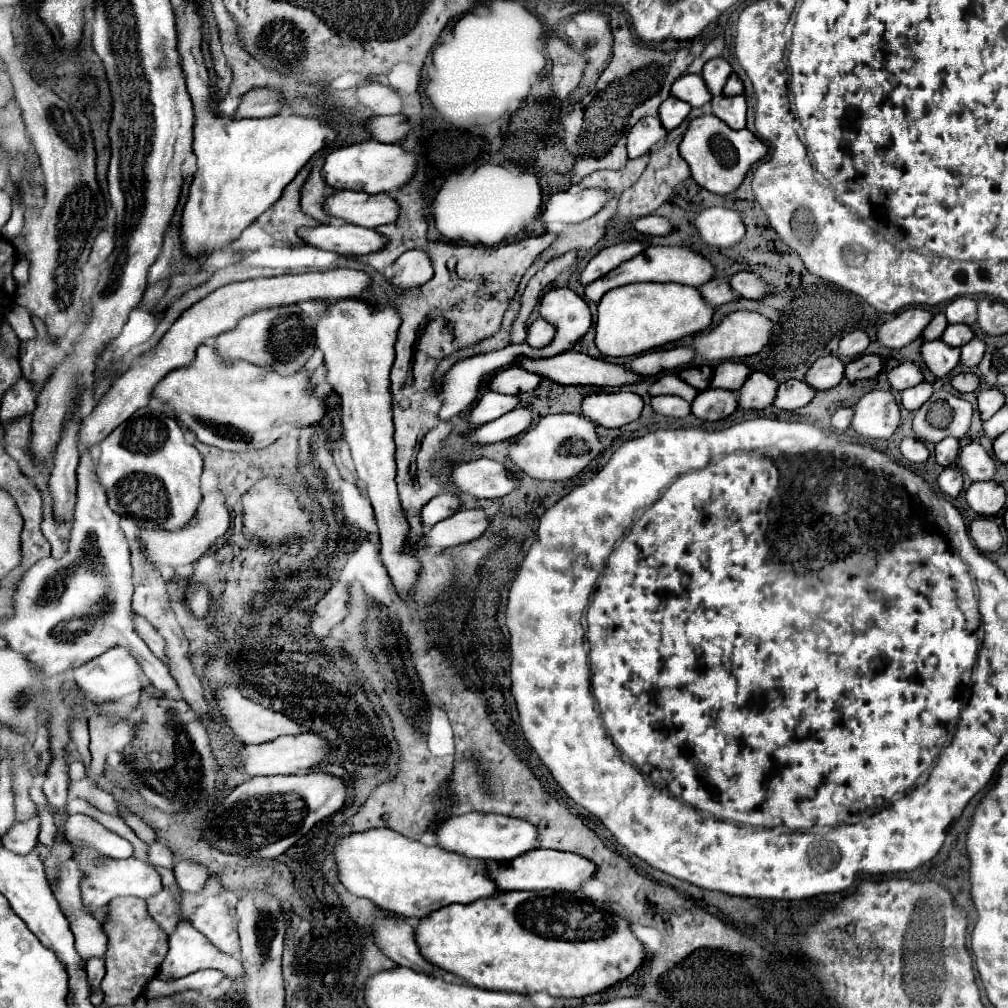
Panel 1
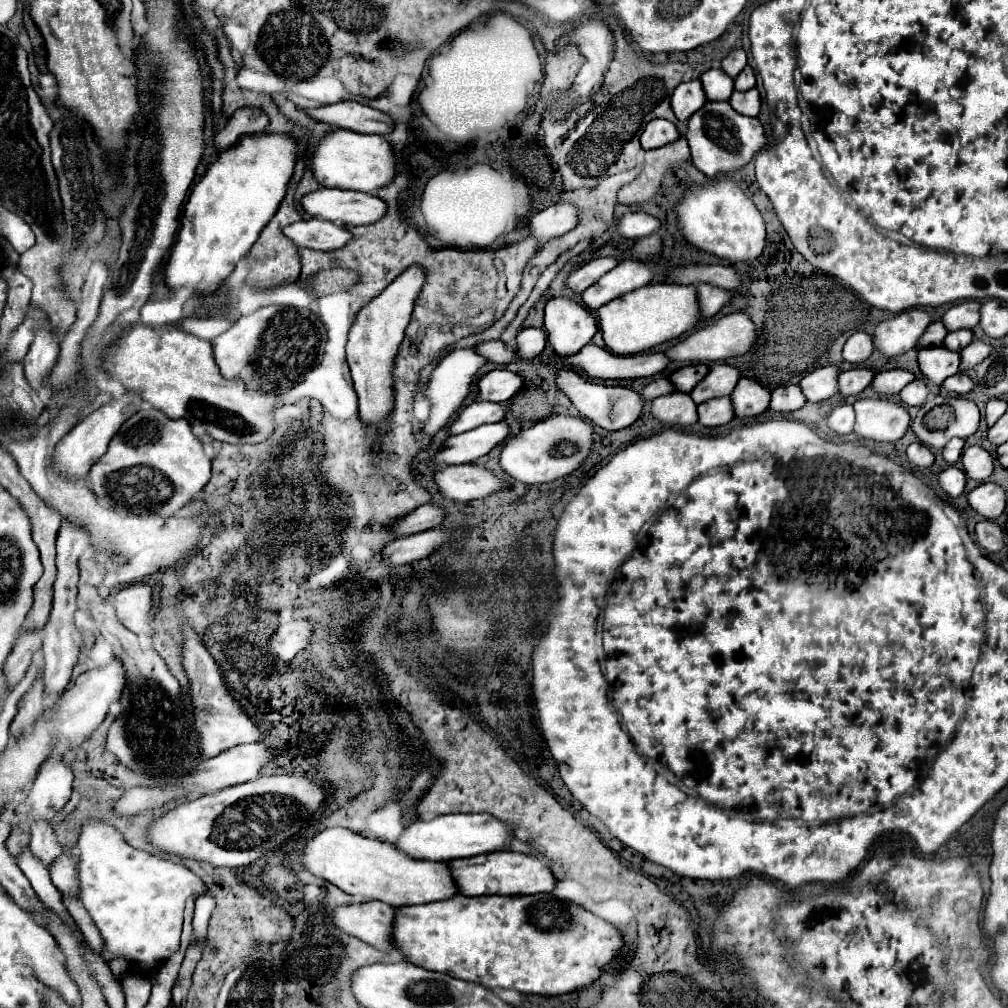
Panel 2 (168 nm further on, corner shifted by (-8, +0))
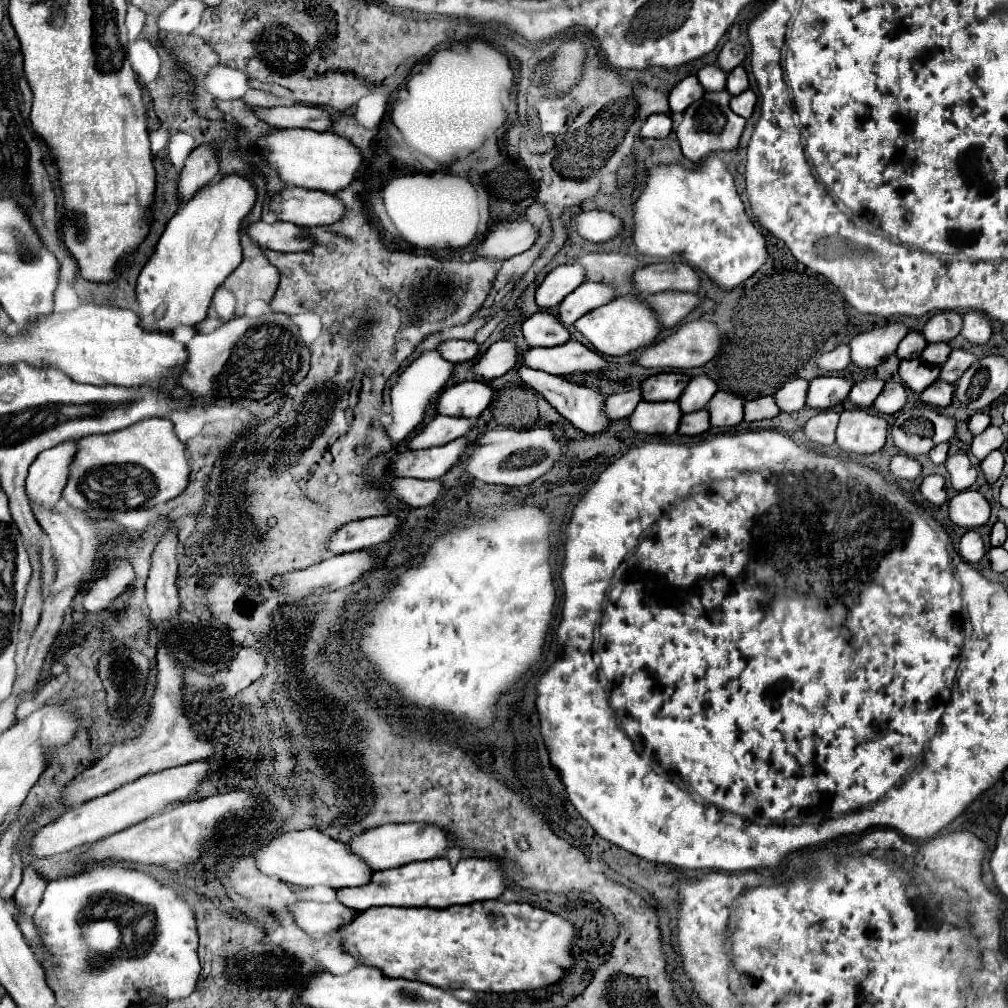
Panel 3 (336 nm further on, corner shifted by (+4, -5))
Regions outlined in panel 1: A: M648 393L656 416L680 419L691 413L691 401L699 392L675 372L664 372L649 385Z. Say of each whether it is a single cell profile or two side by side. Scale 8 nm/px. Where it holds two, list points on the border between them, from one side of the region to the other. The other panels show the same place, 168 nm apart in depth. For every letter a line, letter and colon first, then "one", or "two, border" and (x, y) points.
A: two, border (651, 397), (660, 394), (676, 394), (690, 402)

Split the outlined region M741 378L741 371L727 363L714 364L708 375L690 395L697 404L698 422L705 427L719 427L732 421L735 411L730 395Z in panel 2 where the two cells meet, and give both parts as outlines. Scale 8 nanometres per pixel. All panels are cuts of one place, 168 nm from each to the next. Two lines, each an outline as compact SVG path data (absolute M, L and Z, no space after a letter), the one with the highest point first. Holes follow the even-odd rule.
M727 363L714 364L708 375L694 387L690 395L696 404L732 395L741 378L741 371Z
M730 396L715 397L697 404L698 422L705 427L719 427L732 421L735 411Z

